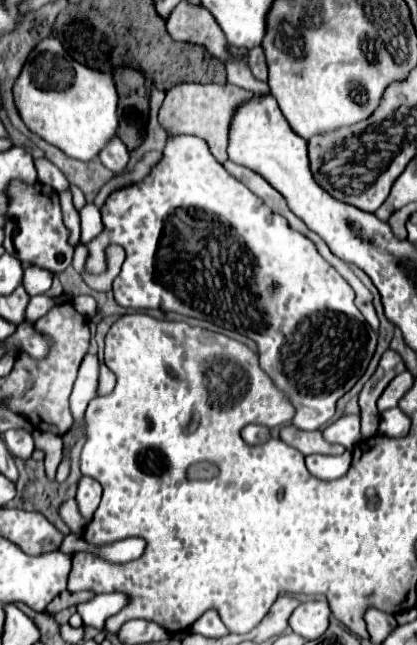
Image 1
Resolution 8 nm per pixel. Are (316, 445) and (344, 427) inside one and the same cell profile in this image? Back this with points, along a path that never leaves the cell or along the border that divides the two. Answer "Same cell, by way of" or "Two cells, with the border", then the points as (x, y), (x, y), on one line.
Two cells, with the border (322, 429), (323, 438), (327, 442), (330, 442), (331, 444), (340, 444), (343, 447), (343, 450)

